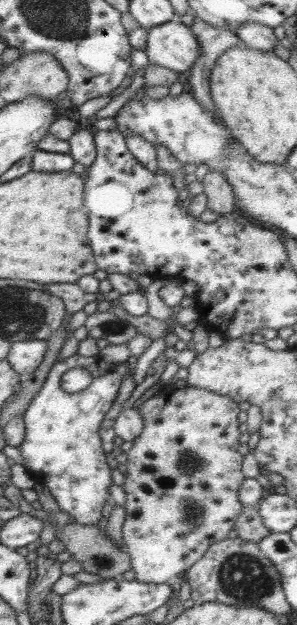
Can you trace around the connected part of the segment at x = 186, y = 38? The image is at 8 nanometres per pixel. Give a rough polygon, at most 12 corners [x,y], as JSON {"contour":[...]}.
{"contour":[[177,19],[147,31],[148,62],[189,72],[200,43]]}

